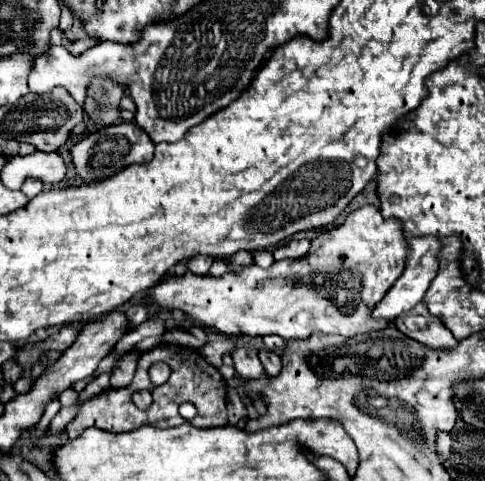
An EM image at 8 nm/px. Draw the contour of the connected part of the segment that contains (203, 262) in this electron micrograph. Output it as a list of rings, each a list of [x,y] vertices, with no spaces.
[[[197,255],[197,257],[193,257],[193,259],[187,261],[187,269],[189,269],[191,273],[195,273],[195,275],[207,275],[211,263],[213,263],[211,257],[207,257],[207,255],[205,255],[205,257],[203,257],[203,255]]]

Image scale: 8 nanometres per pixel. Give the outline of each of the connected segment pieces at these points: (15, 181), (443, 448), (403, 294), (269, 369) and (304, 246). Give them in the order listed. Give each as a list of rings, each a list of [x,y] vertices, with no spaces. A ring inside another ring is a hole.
[[[33,153],[27,157],[9,157],[3,167],[1,181],[9,189],[19,189],[27,177],[35,177],[43,183],[61,183],[65,179],[67,165],[59,153]]]
[[[445,431],[437,433],[437,453],[439,453],[441,461],[451,459],[451,443],[453,443],[451,433],[445,433]]]
[[[427,235],[427,237],[407,237],[407,247],[409,247],[409,251],[407,251],[407,259],[405,259],[405,271],[395,281],[395,285],[387,291],[383,301],[375,307],[375,311],[373,311],[375,319],[393,321],[397,315],[409,311],[413,305],[417,305],[423,299],[429,283],[433,281],[433,275],[437,275],[437,255],[441,251],[439,237],[431,237],[431,235]]]
[[[261,349],[259,351],[259,359],[263,363],[263,369],[267,375],[279,375],[281,371],[281,357],[269,349]]]
[[[309,239],[291,241],[291,243],[287,243],[287,245],[277,247],[277,249],[273,251],[273,257],[275,257],[275,261],[281,261],[281,259],[299,259],[299,257],[307,255],[309,245],[311,245]]]

